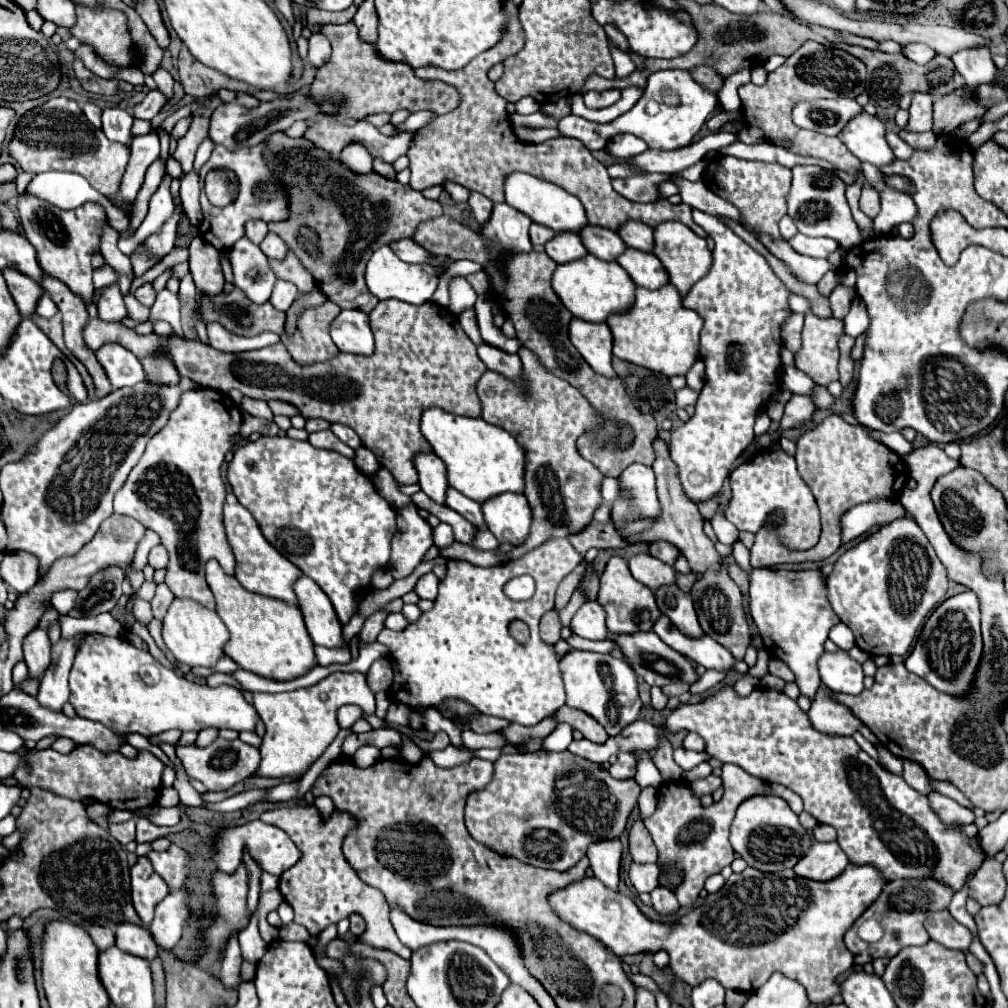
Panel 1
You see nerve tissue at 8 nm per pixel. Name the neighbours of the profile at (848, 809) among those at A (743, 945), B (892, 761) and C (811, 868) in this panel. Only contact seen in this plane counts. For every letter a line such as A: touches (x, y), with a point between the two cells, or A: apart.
A: touches (874, 868)
B: touches (888, 769)
C: touches (843, 851)

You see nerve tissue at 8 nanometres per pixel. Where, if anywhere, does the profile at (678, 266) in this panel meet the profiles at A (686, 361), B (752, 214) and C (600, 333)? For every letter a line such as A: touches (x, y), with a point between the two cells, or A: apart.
A: touches (677, 290)
B: apart
C: apart

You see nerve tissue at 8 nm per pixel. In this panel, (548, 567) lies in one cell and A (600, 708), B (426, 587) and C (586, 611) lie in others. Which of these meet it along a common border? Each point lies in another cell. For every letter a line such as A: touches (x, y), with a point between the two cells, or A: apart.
A: touches (562, 679)
B: touches (437, 590)
C: apart

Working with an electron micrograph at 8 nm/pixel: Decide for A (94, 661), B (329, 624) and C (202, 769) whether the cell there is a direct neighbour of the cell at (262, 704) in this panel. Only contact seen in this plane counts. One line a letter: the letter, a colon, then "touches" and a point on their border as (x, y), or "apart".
A: touches (257, 712)
B: apart
C: touches (259, 760)

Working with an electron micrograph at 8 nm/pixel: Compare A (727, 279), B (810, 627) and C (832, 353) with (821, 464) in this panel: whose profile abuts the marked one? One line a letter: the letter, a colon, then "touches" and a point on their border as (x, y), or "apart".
A: apart
B: touches (768, 567)
C: apart

